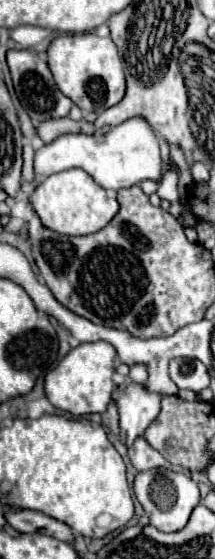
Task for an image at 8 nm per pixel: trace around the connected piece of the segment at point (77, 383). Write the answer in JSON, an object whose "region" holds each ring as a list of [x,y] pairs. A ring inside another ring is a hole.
{"region":[[[106,341],[78,345],[60,361],[56,369],[52,369],[46,375],[44,391],[46,391],[48,401],[66,413],[72,413],[74,417],[90,415],[90,413],[104,413],[110,403],[110,395],[116,389],[112,381],[114,359],[116,359],[116,349],[112,349],[112,345],[108,345]]]}

